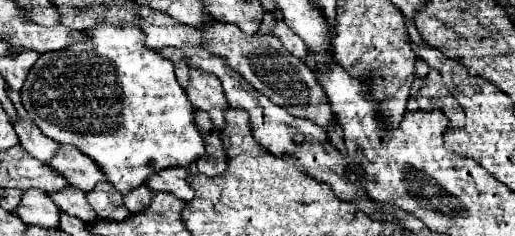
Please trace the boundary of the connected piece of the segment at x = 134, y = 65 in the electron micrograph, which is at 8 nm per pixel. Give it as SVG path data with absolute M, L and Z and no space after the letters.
M101 22L101 24L93 24L91 28L85 30L85 34L89 36L87 42L75 42L63 50L57 52L45 52L41 54L41 58L33 64L33 68L29 70L29 76L25 80L25 88L21 88L21 102L23 108L27 110L29 118L41 128L41 132L45 136L49 136L51 140L55 140L57 144L73 144L75 148L79 148L83 154L87 154L107 176L107 182L115 186L117 192L127 194L133 188L141 186L153 172L165 170L165 168L187 168L193 166L193 162L201 156L203 150L203 140L201 140L201 132L195 126L193 120L193 104L189 104L189 98L185 94L185 90L177 84L175 80L175 72L173 72L173 62L165 60L157 50L153 48L145 48L143 46L143 32L141 28L127 24L127 22L119 22L119 24L109 24L109 22Z

